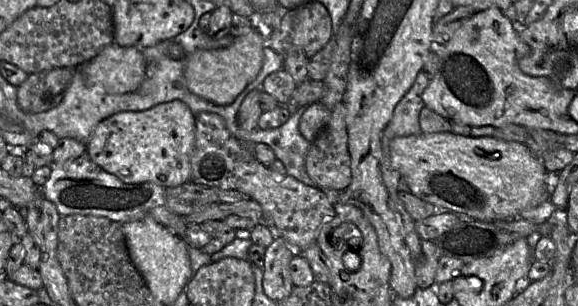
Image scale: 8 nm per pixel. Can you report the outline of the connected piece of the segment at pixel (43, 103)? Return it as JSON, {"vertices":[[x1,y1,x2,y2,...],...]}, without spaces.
{"vertices":[[61,67,39,73,29,74,27,79,17,86,17,104,29,114,48,111,57,107,77,72,77,67]]}

